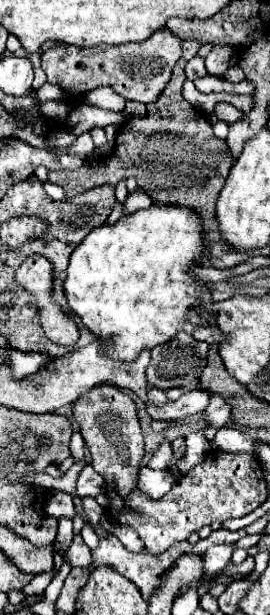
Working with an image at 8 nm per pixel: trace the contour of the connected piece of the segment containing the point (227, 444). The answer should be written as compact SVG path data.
M222 427L214 439L210 441L210 445L214 449L220 449L220 451L230 451L230 453L240 453L240 451L246 451L246 453L254 453L254 437L250 437L248 433L244 431L238 431L238 429L232 429L232 427Z

